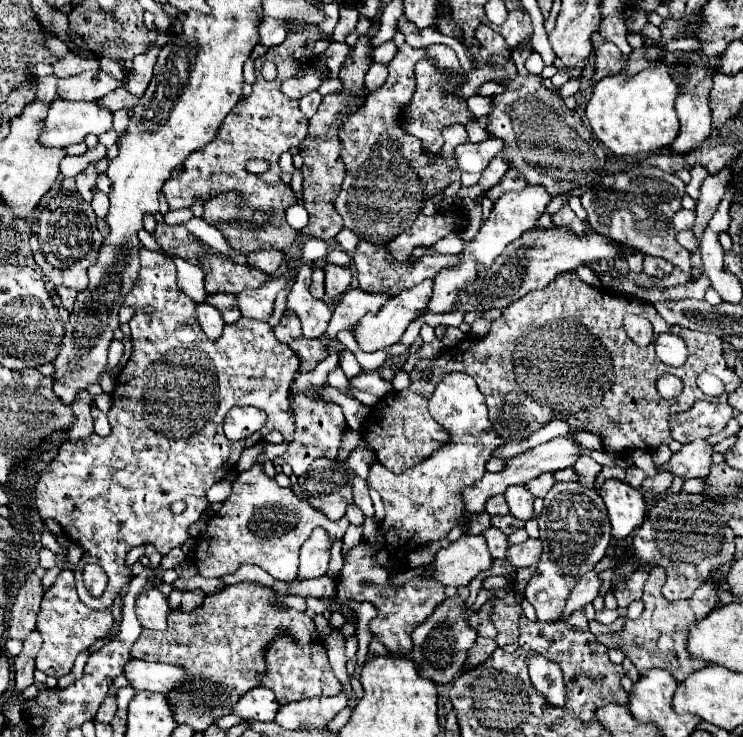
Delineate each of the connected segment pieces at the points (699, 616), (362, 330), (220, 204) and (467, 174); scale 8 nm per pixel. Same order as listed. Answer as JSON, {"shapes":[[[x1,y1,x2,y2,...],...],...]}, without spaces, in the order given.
{"shapes":[[[653,568,643,588,643,614,637,620,625,620,619,632,597,635,596,639,609,649,623,650,623,654,637,666,639,674,645,674,651,668,661,668,667,670,677,682,683,682,691,672,701,670,705,666,703,660,693,660,689,652,685,652,685,632,689,632,689,624,703,620,713,608,717,608,717,584,711,578,705,584,701,584,689,600,669,602,661,594,663,582,665,572,661,572,661,568]],[[423,280,421,284,409,288,409,290,403,290,399,292,397,296,393,296,377,314,373,312,367,312,351,330,353,330,353,336,359,344,361,350,365,352,375,352,375,350,381,350,381,348,387,348,387,346,393,346,401,340,403,332,407,330,407,326,421,314,425,312,429,300,431,300,431,292,433,292,433,280]],[[221,194,205,204,203,220,209,224,221,224,221,222,233,222,239,212,241,196,237,194]],[[489,138,481,144,463,144,455,148,455,158,461,170,461,184,463,186,473,186,479,182,481,172,485,170,485,164,503,148,501,138]]]}

